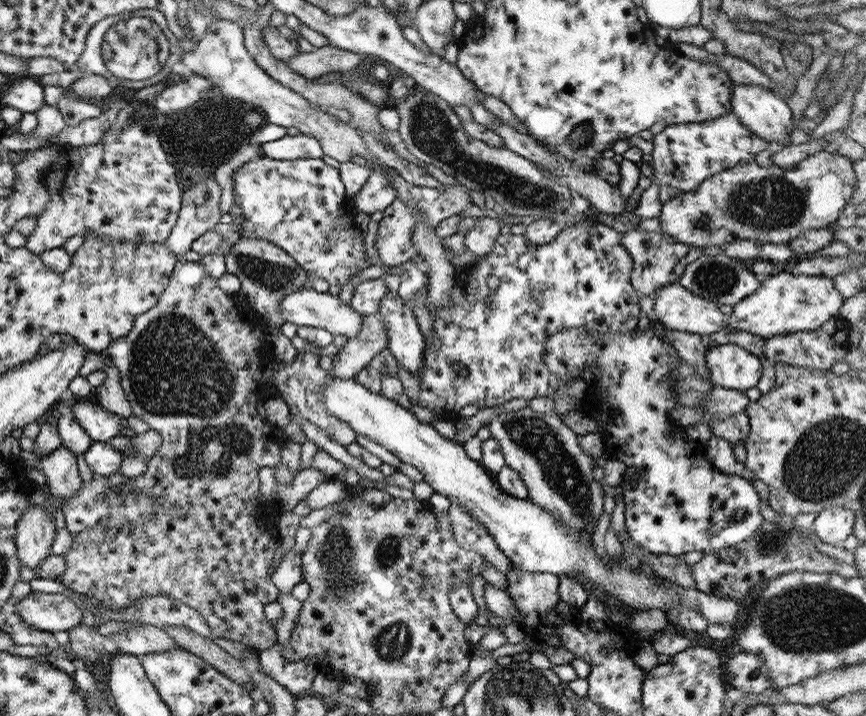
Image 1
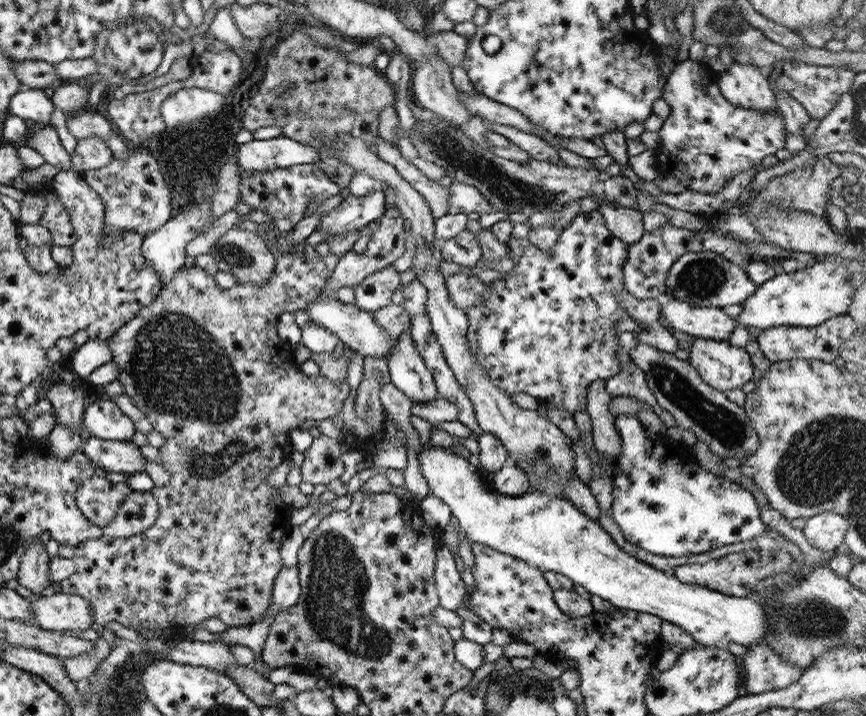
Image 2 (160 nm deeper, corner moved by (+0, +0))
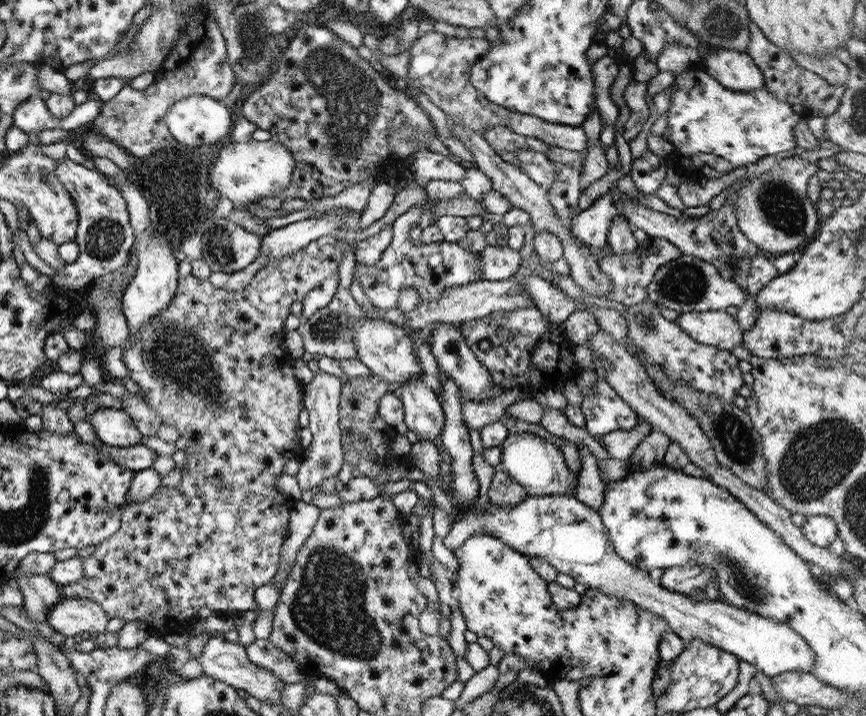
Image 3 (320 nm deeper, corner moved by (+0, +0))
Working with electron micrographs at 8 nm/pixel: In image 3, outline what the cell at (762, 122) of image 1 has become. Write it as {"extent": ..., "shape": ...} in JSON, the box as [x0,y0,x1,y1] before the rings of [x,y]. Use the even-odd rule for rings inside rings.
{"extent":[700,48,763,91],"shape":[[[719,48],[700,60],[704,73],[734,91],[763,87],[762,74],[745,51]]]}

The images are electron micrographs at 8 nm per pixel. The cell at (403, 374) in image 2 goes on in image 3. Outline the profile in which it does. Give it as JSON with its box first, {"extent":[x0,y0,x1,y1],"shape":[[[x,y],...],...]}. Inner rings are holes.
{"extent":[393,376,444,441],"shape":[[[423,376],[410,378],[402,382],[393,393],[403,406],[403,420],[408,430],[411,430],[419,441],[432,441],[433,438],[440,436],[443,425],[444,415],[441,404],[433,389],[423,381]]]}

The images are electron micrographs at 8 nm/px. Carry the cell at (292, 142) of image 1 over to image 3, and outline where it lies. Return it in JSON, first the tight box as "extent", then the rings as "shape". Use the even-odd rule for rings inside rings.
{"extent":[208,141,294,210],"shape":[[[248,141],[229,143],[218,149],[215,161],[211,163],[208,183],[211,188],[232,202],[234,210],[244,210],[247,206],[264,206],[274,196],[281,195],[289,184],[294,165],[292,154],[278,142]]]}

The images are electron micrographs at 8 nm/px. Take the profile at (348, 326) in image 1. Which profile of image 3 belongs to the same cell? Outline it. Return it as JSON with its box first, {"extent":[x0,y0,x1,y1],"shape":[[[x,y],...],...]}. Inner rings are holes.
{"extent":[351,319,424,393],"shape":[[[359,319],[351,329],[351,340],[355,344],[356,358],[362,362],[372,374],[378,376],[386,382],[388,392],[394,393],[402,382],[423,376],[424,372],[421,368],[418,356],[411,347],[411,341],[408,335],[391,323],[384,322],[381,319]]]}

